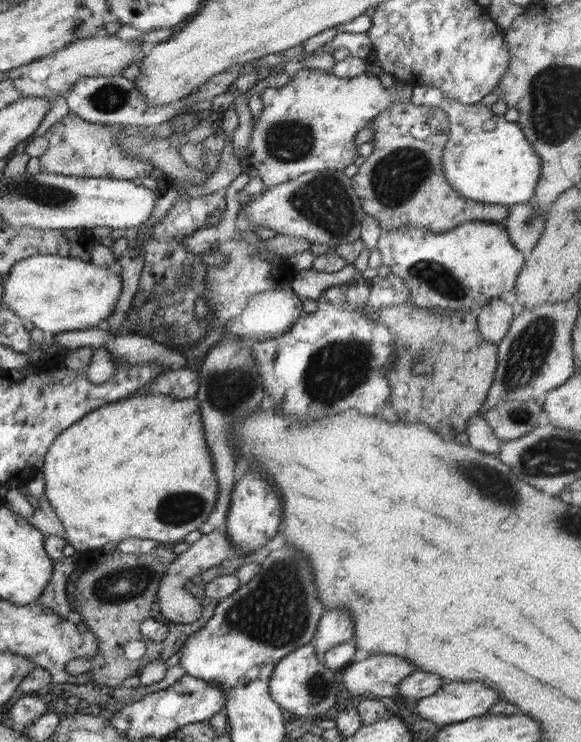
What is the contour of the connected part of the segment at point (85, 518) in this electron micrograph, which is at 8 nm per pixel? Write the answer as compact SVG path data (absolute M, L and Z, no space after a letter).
M143 395L107 403L100 409L86 414L79 422L64 430L46 451L39 479L43 480L45 484L43 496L47 498L47 501L53 506L56 516L62 521L68 544L72 545L76 552L102 549L104 546L116 545L118 542L130 538L152 540L160 546L164 546L172 542L184 542L188 534L199 530L210 516L219 493L217 478L214 480L214 474L212 474L214 460L210 455L206 438L203 436L202 423L200 402L196 398L178 400L163 395Z

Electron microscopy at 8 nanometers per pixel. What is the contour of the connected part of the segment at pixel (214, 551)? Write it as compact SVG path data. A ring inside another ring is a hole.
M212 532L208 535L202 535L198 542L176 557L176 560L164 571L164 576L160 579L157 590L158 604L160 612L164 618L178 623L191 623L201 617L202 605L200 600L194 597L184 589L184 583L191 580L193 576L208 574L214 566L219 565L226 556L237 556L232 543L228 541L226 532Z

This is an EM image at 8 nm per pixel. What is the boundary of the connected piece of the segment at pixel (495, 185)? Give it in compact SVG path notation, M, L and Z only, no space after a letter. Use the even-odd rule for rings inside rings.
M431 86L413 87L411 103L416 106L431 106L442 109L449 118L449 139L441 156L444 176L448 184L456 191L484 205L503 205L508 208L532 200L536 183L540 178L541 160L526 140L524 131L517 122L508 122L504 115L492 112L491 107L480 103L467 105L447 97L440 89Z

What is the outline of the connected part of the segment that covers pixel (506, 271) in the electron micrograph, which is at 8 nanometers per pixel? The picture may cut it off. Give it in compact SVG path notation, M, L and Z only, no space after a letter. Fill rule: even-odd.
M484 221L463 222L443 233L432 232L421 226L406 226L398 230L385 228L379 236L377 249L381 252L382 264L403 280L415 306L444 308L449 312L470 311L476 304L483 305L490 299L500 299L504 292L515 287L518 273L525 265L524 255L512 244L506 229L498 223Z

